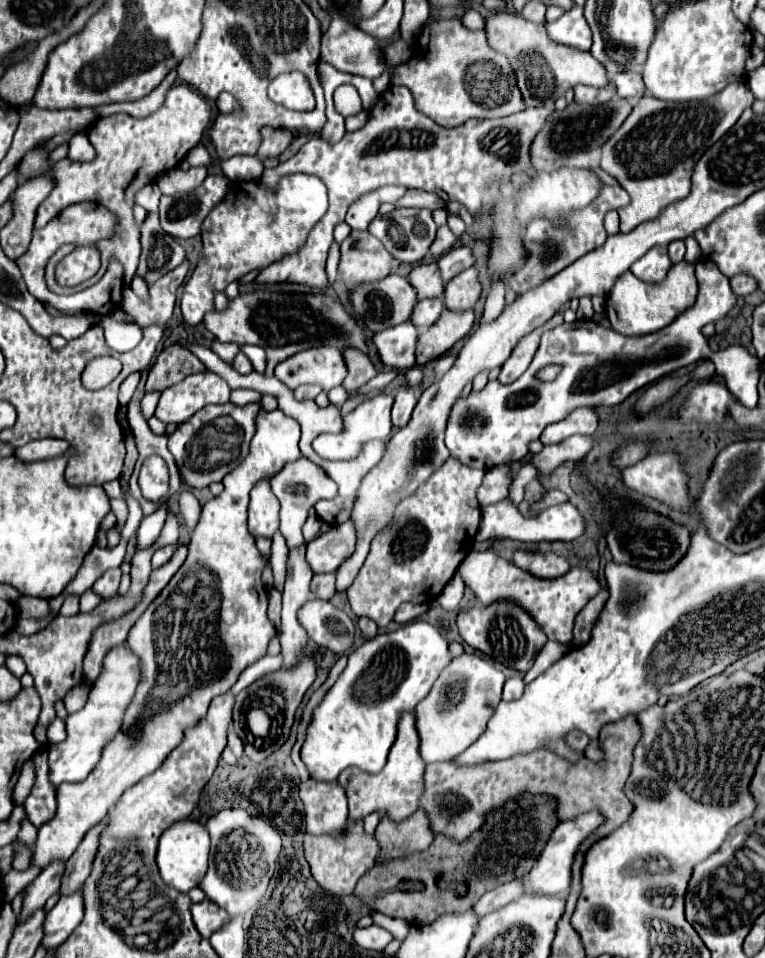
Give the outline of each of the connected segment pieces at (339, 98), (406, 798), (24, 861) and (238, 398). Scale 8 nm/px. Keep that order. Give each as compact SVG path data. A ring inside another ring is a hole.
M341 85L335 91L335 107L343 117L349 115L357 115L359 111L363 111L361 107L361 97L357 93L357 89L353 85Z
M407 711L401 715L399 725L397 725L397 739L391 747L385 767L379 773L361 773L361 769L349 767L337 777L341 787L345 787L351 819L361 819L373 811L379 811L381 815L387 815L393 821L403 821L417 811L419 799L425 791L425 781L423 781L425 761L419 755L419 741L421 739L419 739L415 721L417 721L415 711Z
M23 847L23 849L17 849L17 857L13 861L13 869L17 871L25 871L29 867L29 849Z
M235 389L231 393L231 403L235 405L247 405L247 403L257 403L261 401L261 393L259 391L253 391L253 389Z

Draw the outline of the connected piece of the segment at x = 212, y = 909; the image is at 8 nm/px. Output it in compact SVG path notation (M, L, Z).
M209 899L191 905L191 915L197 931L203 937L209 937L213 931L217 931L217 927L221 927L221 923L225 923L225 919L229 919L229 915Z

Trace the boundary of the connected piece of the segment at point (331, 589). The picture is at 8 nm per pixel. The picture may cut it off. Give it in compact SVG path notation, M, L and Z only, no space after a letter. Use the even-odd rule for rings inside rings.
M335 573L315 575L313 577L313 591L317 591L319 599L331 599L335 595Z

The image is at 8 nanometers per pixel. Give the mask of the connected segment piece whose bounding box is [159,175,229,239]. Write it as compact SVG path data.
M207 175L205 181L193 189L191 193L177 193L173 197L161 197L161 205L159 205L159 217L161 217L161 227L171 233L173 237L197 237L201 235L201 217L205 221L205 217L211 213L211 209L221 203L225 199L229 191L229 179L225 175Z

